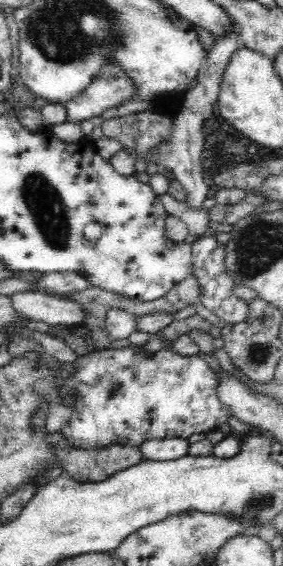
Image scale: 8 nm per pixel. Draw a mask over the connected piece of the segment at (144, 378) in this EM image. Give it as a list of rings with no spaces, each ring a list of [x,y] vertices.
[[[133,345],[90,352],[68,366],[68,373],[62,378],[62,387],[66,389],[66,394],[71,393],[71,389],[80,393],[78,404],[72,406],[74,412],[70,422],[61,429],[64,436],[70,439],[71,448],[103,448],[107,444],[116,444],[118,439],[128,439],[127,446],[135,447],[148,439],[187,439],[193,433],[224,428],[227,418],[232,415],[230,409],[217,399],[213,370],[197,355],[180,356],[168,345],[152,355],[146,355]]]

